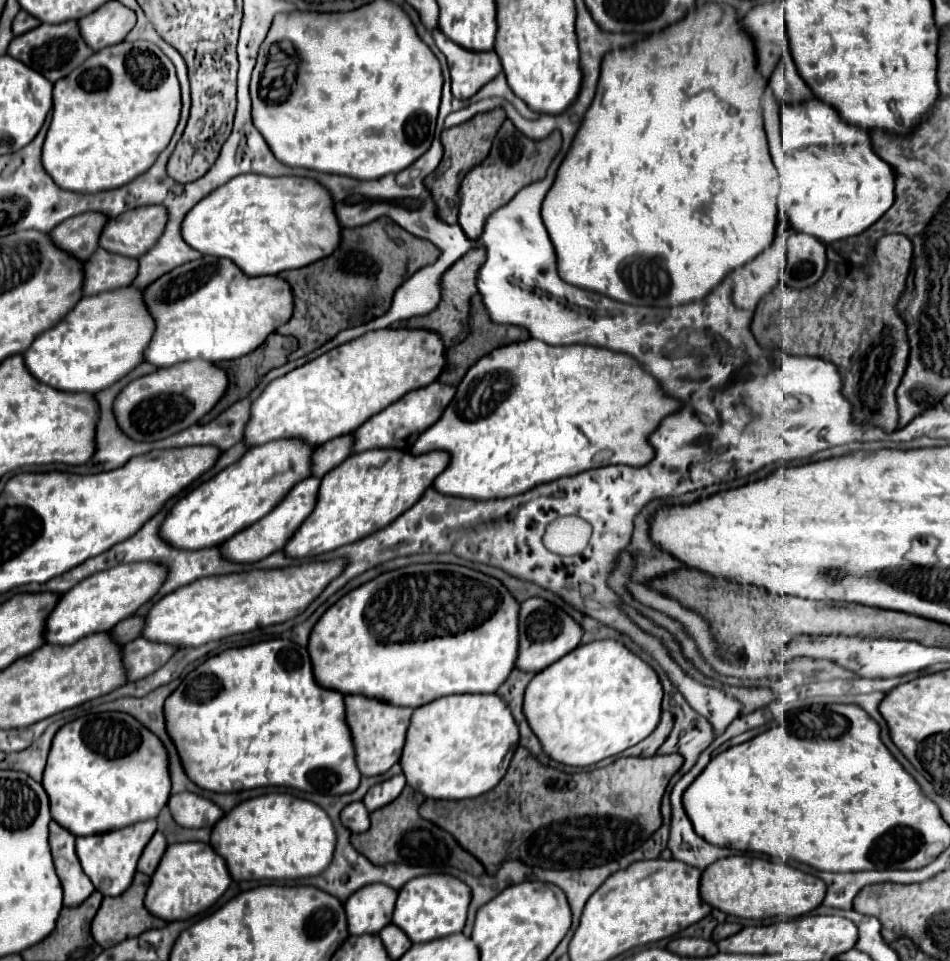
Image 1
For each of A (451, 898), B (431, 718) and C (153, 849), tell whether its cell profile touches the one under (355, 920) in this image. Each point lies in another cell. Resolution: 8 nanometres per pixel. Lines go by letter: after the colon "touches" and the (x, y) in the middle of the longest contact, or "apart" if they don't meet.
A: touches (394, 906)
B: apart
C: apart

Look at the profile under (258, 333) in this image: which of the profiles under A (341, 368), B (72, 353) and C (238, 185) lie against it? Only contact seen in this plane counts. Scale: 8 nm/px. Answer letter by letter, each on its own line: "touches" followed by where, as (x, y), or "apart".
A: apart
B: touches (151, 318)
C: touches (239, 267)

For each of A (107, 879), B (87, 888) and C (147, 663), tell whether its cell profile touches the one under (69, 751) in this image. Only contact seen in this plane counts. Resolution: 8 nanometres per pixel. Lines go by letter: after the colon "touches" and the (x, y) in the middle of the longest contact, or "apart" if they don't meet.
A: touches (116, 829)
B: touches (64, 828)
C: apart

